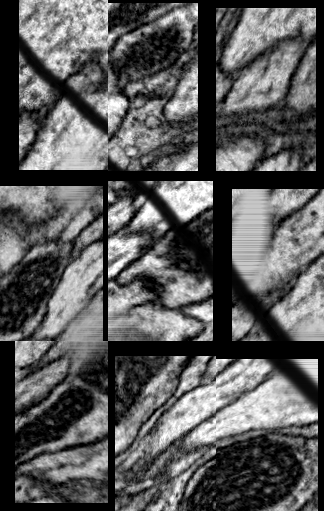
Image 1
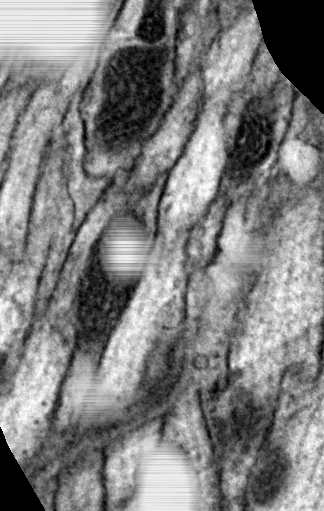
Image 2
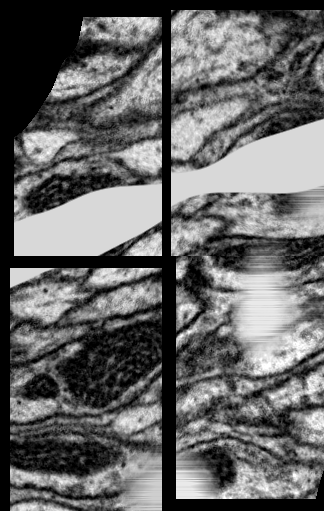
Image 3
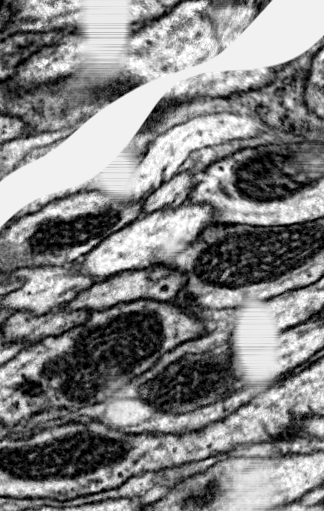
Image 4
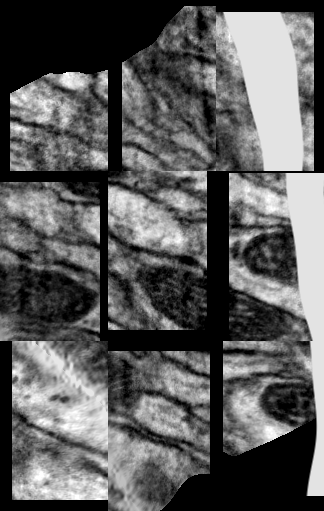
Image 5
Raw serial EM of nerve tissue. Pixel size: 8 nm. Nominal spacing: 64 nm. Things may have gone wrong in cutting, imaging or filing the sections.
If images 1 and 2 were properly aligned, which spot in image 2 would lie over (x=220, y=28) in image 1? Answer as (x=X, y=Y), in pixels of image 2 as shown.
(x=205, y=483)

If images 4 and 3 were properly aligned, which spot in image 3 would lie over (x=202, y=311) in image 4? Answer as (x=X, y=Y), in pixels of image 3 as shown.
(x=219, y=288)

